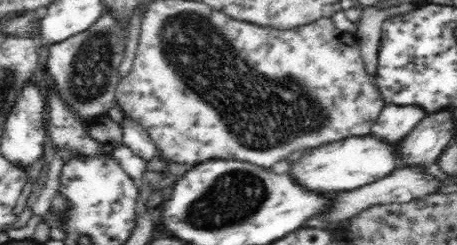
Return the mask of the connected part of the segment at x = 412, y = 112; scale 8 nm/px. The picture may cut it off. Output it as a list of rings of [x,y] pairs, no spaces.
[[[385,104],[369,135],[381,142],[395,144],[403,140],[425,116],[425,111],[417,106]]]

